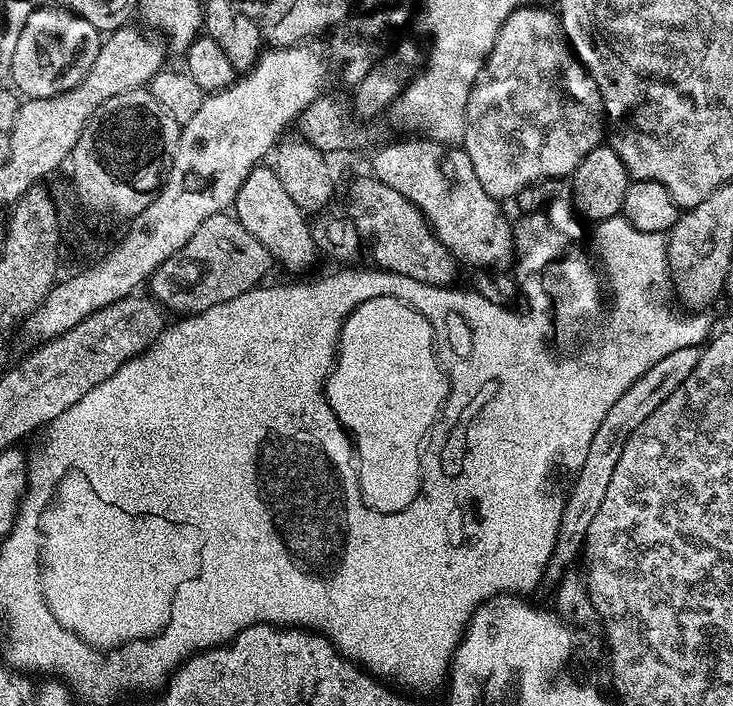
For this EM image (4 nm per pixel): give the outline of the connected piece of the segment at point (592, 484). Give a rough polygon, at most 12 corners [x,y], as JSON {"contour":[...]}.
{"contour":[[700,361],[654,362],[602,418],[567,491],[545,581],[578,560],[627,439]]}

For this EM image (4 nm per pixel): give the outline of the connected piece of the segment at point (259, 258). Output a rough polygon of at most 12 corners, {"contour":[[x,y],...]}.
{"contour":[[232,214],[206,218],[178,250],[202,280],[150,280],[187,318],[257,287],[274,261]]}

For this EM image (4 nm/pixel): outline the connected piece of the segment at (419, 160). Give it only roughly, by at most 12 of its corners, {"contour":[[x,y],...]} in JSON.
{"contour":[[388,144],[371,175],[461,265],[504,270],[514,228],[463,147]]}

